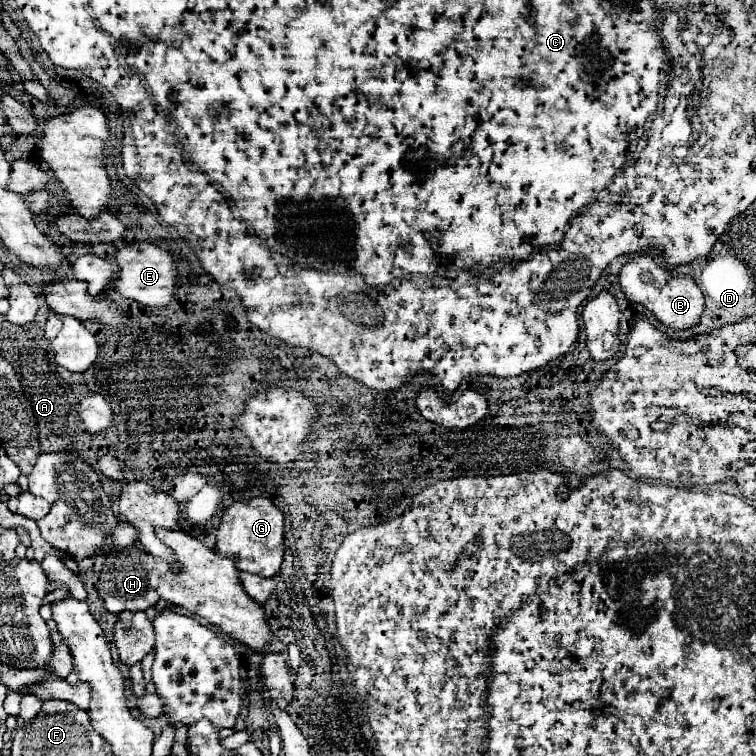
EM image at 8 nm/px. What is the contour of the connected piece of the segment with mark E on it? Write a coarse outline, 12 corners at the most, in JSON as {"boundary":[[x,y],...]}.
{"boundary":[[147,242],[119,248],[115,288],[143,306],[179,290],[175,260]]}

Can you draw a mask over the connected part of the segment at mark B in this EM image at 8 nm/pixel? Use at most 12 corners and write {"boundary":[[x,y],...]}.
{"boundary":[[631,254],[619,284],[631,302],[677,330],[705,308],[691,276]]}

